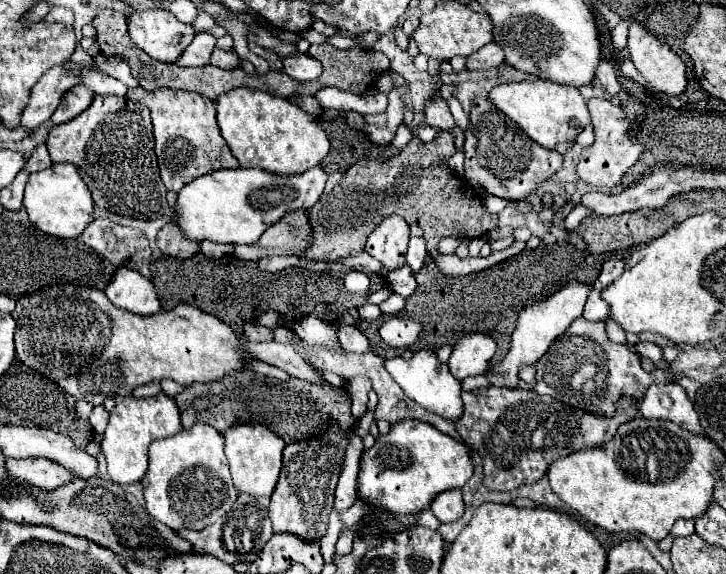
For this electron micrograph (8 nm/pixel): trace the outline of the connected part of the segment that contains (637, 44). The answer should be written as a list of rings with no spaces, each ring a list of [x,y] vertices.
[[[631,24],[627,48],[631,52],[631,62],[649,80],[649,84],[665,94],[683,94],[687,88],[685,64],[667,46],[661,44],[653,34],[649,34],[641,24]]]

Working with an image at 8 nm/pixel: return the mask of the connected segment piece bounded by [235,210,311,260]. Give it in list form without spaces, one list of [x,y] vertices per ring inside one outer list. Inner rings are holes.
[[[289,212],[273,224],[257,242],[235,246],[235,256],[241,260],[259,260],[263,256],[293,256],[311,244],[311,226],[307,212]]]

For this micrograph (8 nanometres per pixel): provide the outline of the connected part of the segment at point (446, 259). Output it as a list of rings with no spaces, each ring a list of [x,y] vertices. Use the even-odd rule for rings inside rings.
[[[515,242],[509,250],[503,250],[503,252],[493,252],[491,256],[483,258],[483,256],[475,256],[475,258],[457,258],[455,254],[443,254],[443,256],[437,256],[435,262],[437,266],[447,274],[447,276],[465,276],[465,274],[471,274],[471,272],[479,272],[479,270],[485,270],[489,266],[493,266],[495,262],[501,262],[509,256],[515,256],[519,254],[521,250],[525,248],[525,242]]]

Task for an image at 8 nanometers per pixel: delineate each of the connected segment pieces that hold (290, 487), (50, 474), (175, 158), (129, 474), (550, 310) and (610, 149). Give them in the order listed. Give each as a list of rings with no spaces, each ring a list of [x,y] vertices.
[[[335,422],[319,438],[287,444],[283,452],[283,470],[269,504],[273,532],[295,534],[299,538],[305,538],[307,542],[319,542],[327,534],[329,514],[333,510],[333,494],[347,444],[349,434],[343,434]]]
[[[9,458],[7,470],[17,480],[23,480],[31,486],[45,488],[45,490],[55,490],[55,488],[65,486],[75,480],[75,476],[67,468],[55,464],[47,458],[27,458],[27,460]]]
[[[143,88],[129,90],[127,97],[133,102],[139,102],[151,110],[151,124],[153,124],[153,136],[155,136],[155,154],[159,160],[161,180],[167,190],[179,192],[183,186],[187,186],[191,180],[221,170],[221,168],[239,168],[237,158],[231,154],[231,148],[223,140],[217,120],[215,120],[215,102],[197,94],[197,92],[183,92],[183,90],[153,90],[147,92]]]
[[[163,392],[151,398],[125,398],[119,402],[113,412],[109,426],[105,430],[105,440],[101,442],[101,450],[107,458],[109,476],[113,482],[119,484],[131,484],[139,482],[143,474],[147,472],[147,448],[153,440],[169,438],[181,430],[181,418],[179,410],[175,406],[175,400]]]
[[[569,282],[567,286],[563,286],[559,292],[555,292],[547,300],[521,310],[519,318],[517,318],[517,328],[513,332],[513,340],[511,340],[513,348],[509,350],[509,354],[505,356],[503,362],[491,366],[489,372],[487,372],[487,378],[491,380],[491,384],[493,386],[505,386],[505,388],[517,386],[519,368],[523,364],[535,364],[549,350],[549,346],[555,340],[555,336],[561,336],[571,326],[571,322],[581,316],[589,292],[591,292],[589,284]]]
[[[591,98],[591,100],[587,100],[587,106],[589,106],[593,128],[595,128],[595,142],[581,152],[581,158],[577,164],[577,176],[591,186],[611,188],[611,186],[619,184],[625,170],[629,166],[633,166],[633,162],[635,162],[633,158],[641,156],[643,144],[639,140],[635,140],[631,134],[627,134],[631,128],[631,122],[625,116],[621,106],[615,106],[603,98]]]

